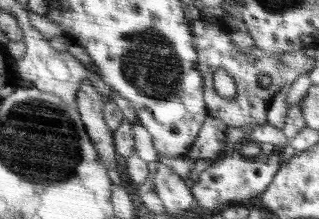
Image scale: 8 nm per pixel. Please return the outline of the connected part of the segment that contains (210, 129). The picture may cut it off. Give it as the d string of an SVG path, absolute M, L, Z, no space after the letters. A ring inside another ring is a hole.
M209 115L203 123L198 137L194 140L194 144L190 146L190 150L184 156L192 160L218 157L218 153L226 145L226 129L227 124Z

